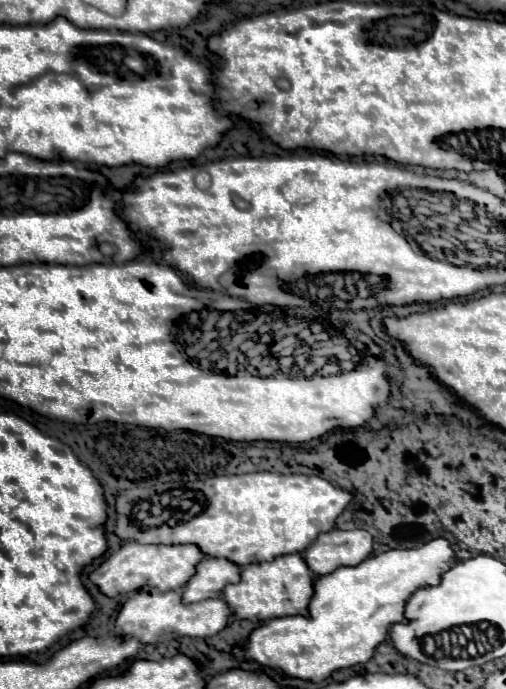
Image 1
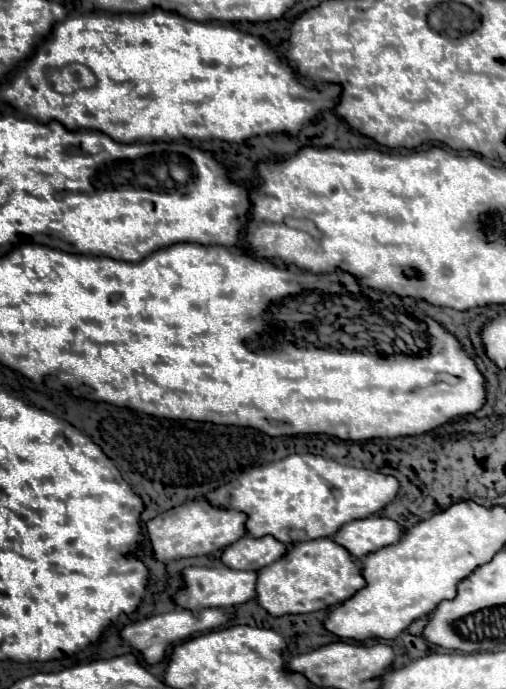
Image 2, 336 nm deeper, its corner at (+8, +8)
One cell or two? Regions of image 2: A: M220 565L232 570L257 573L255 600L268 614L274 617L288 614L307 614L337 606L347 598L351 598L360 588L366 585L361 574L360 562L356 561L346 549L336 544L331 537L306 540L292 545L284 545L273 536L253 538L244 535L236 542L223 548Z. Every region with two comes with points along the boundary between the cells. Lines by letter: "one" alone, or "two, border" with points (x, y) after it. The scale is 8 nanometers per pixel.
A: two, border (288, 546), (277, 559), (264, 565), (257, 573)

